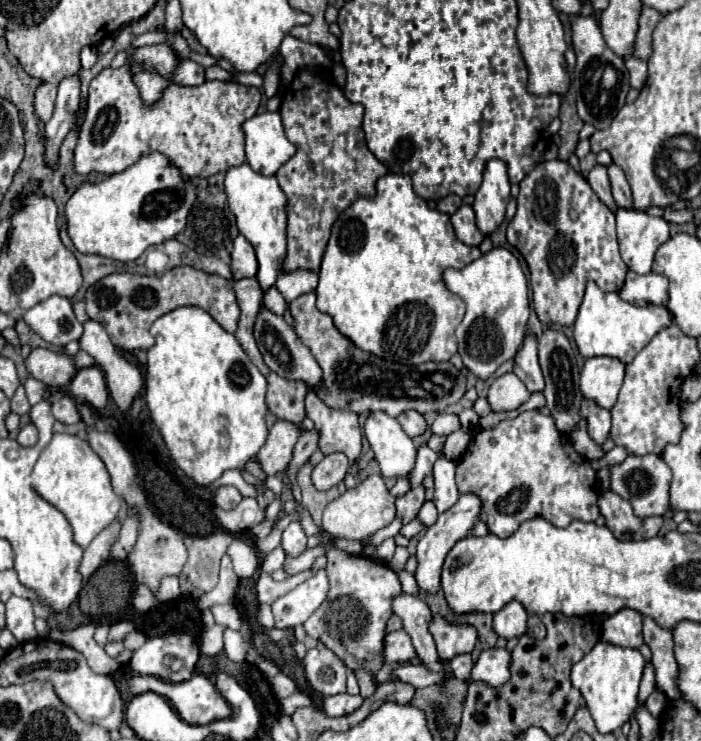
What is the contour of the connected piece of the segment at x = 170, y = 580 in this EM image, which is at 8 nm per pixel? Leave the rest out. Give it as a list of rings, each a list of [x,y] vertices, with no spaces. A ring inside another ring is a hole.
[[[166,576],[164,580],[160,580],[160,588],[154,592],[154,598],[158,602],[172,602],[180,596],[180,588],[178,588],[178,580],[174,576]]]

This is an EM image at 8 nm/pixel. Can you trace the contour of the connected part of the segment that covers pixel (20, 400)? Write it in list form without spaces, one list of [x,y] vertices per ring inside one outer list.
[[[20,385],[16,390],[16,395],[11,398],[11,410],[20,416],[24,416],[30,412],[30,408],[32,406],[28,404],[24,386]]]

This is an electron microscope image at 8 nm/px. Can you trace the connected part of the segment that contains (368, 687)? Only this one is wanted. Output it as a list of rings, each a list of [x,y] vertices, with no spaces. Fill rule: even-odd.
[[[330,546],[326,550],[326,574],[330,580],[330,592],[328,598],[320,604],[320,608],[306,620],[306,632],[320,632],[318,640],[330,648],[358,678],[360,684],[360,696],[368,698],[372,696],[372,692],[378,688],[378,684],[374,682],[376,672],[382,668],[384,664],[384,636],[386,636],[386,620],[394,614],[392,612],[392,596],[400,596],[402,592],[402,584],[396,576],[396,572],[388,566],[382,564],[380,560],[368,558],[368,556],[354,556],[348,552],[342,552],[334,546]]]

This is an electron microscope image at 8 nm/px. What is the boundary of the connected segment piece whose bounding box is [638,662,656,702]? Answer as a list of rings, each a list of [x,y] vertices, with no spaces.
[[[648,662],[644,666],[644,674],[642,674],[642,684],[640,684],[640,702],[646,702],[646,698],[650,696],[650,692],[656,688],[656,680],[654,680],[654,666]]]

